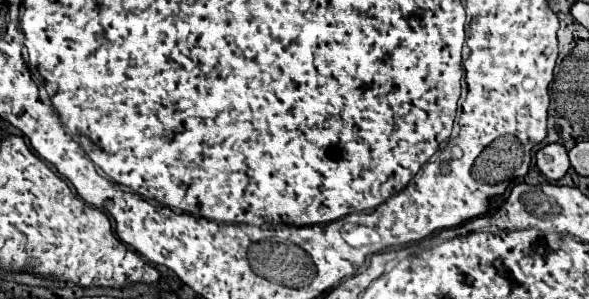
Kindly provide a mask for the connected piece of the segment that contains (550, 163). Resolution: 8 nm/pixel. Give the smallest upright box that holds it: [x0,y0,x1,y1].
[537,144,569,180]

